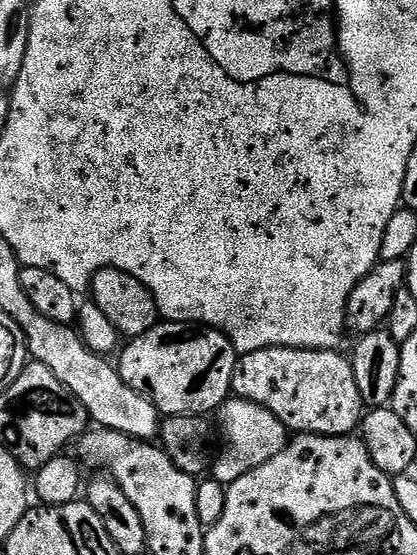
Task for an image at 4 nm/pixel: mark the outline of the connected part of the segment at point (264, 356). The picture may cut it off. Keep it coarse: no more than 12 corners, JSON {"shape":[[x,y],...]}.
{"shape":[[338,350],[242,356],[231,390],[288,432],[351,435],[365,408]]}

